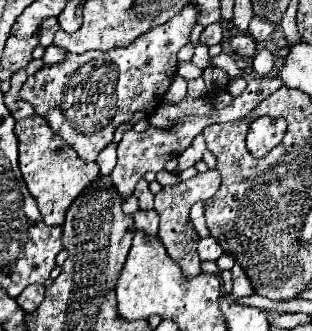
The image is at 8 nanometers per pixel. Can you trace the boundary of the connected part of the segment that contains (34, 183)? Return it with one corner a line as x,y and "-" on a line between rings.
38,114
30,118
22,118
16,122
18,150
20,150
20,170
30,194
36,198
40,214
48,226
62,226
66,208
90,186
98,180
100,170
96,162
86,162
78,158
74,148
64,142
56,132
52,132
46,120

